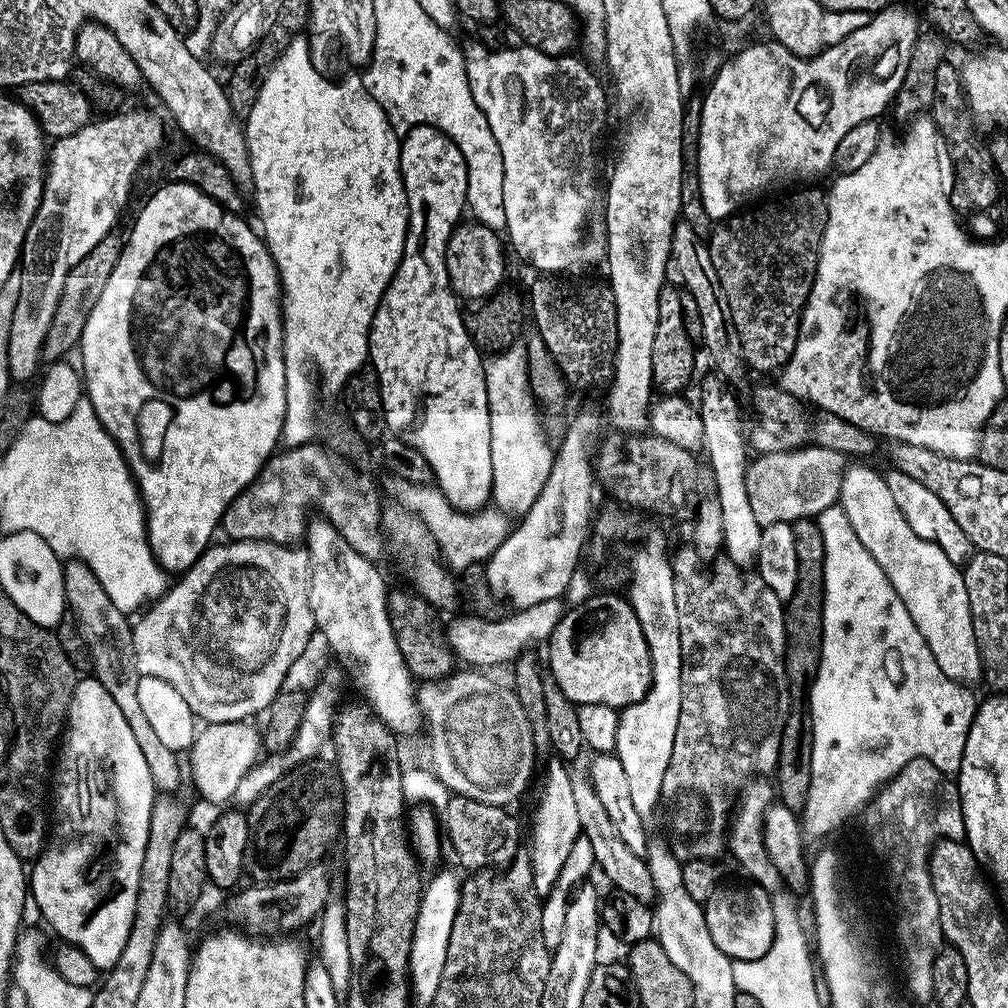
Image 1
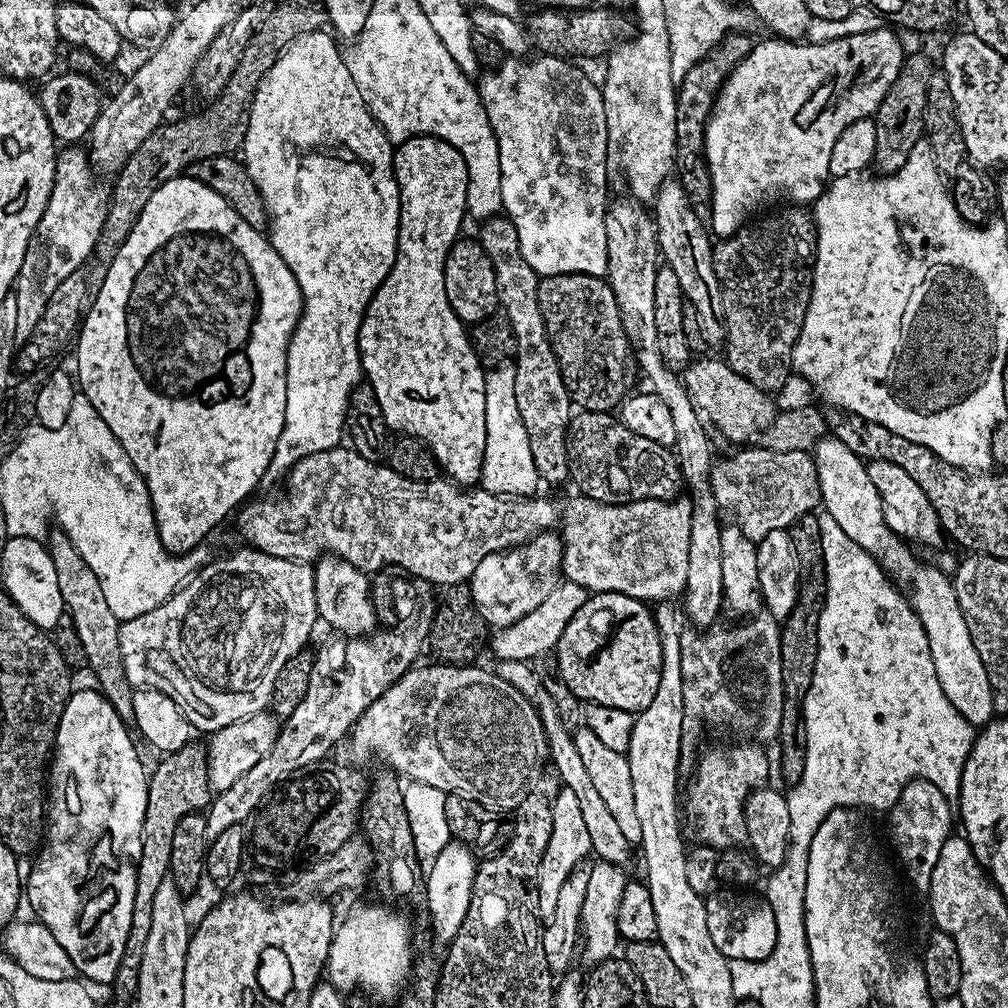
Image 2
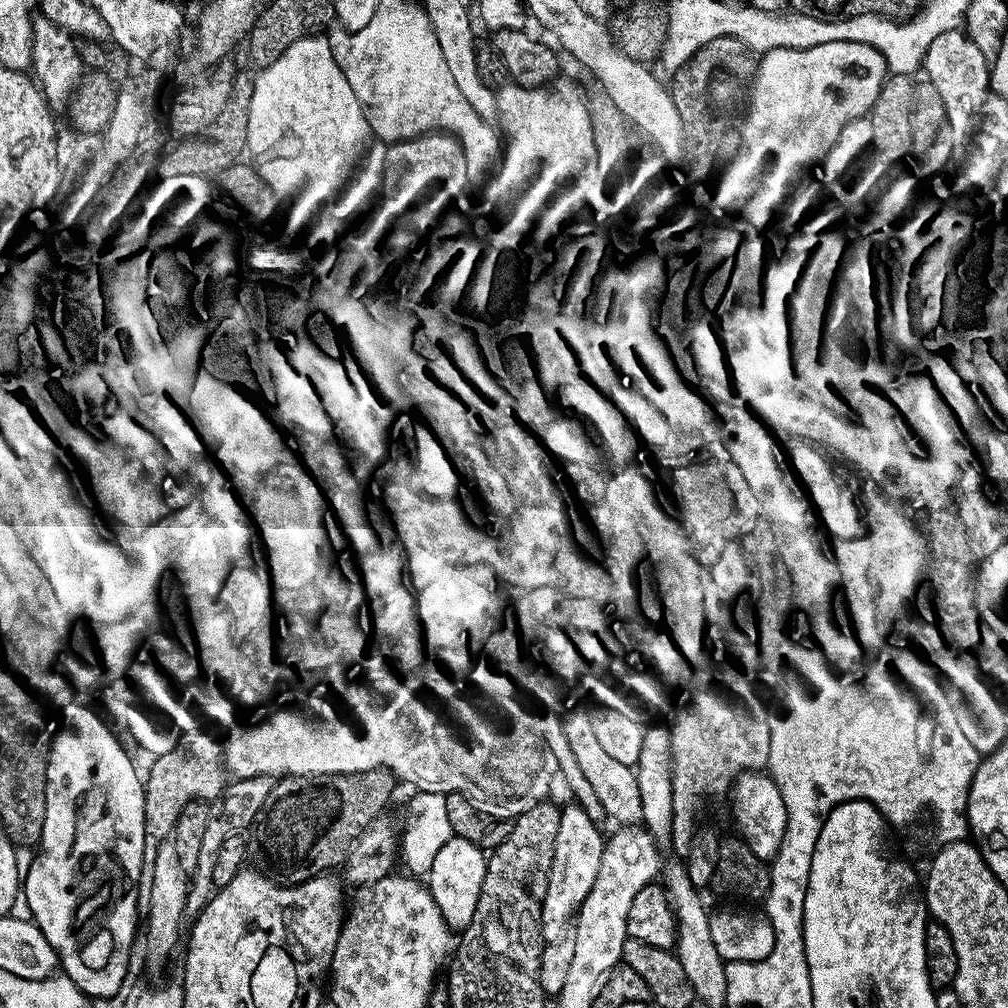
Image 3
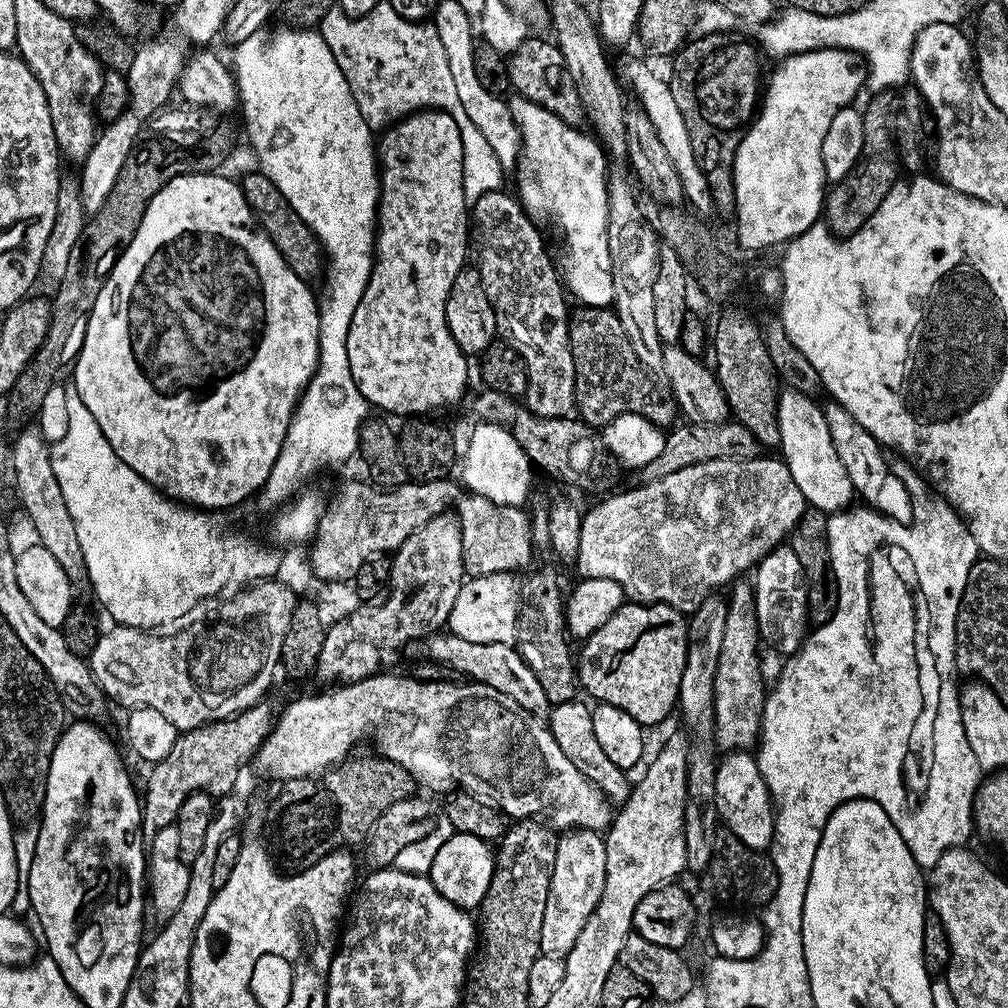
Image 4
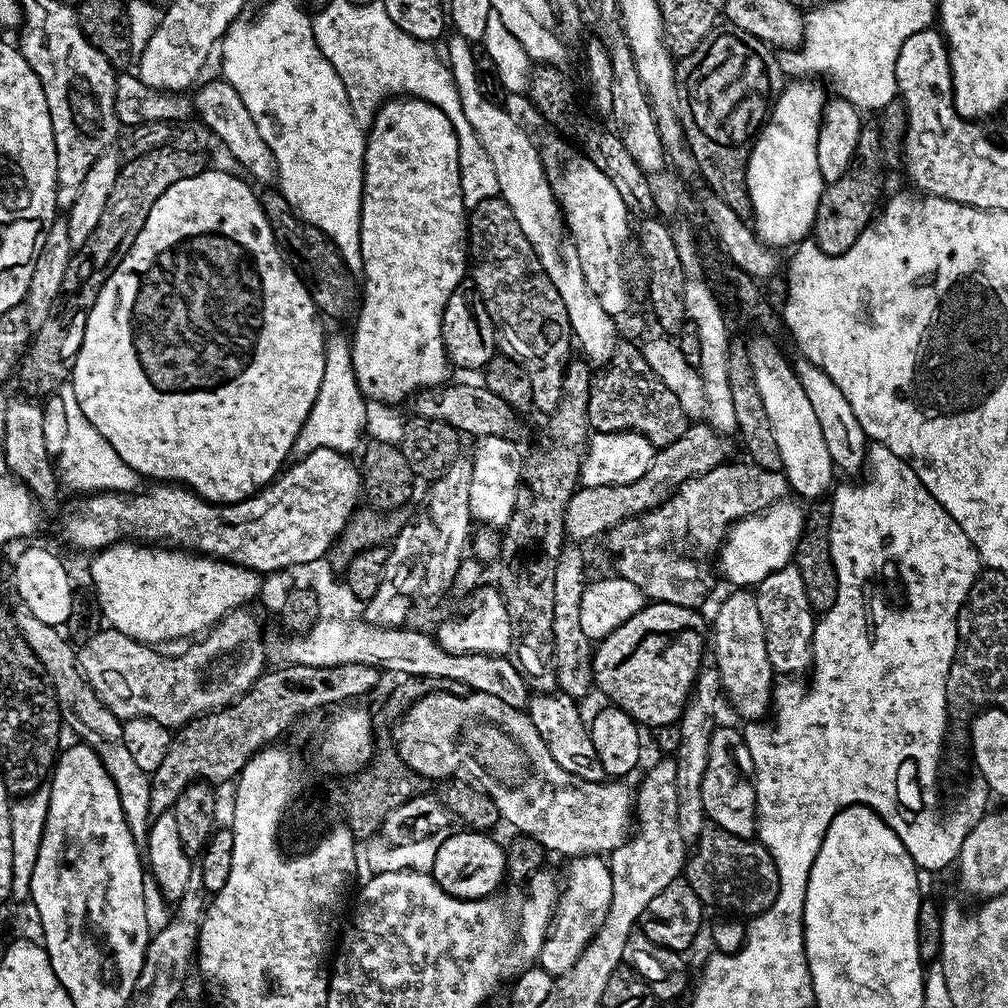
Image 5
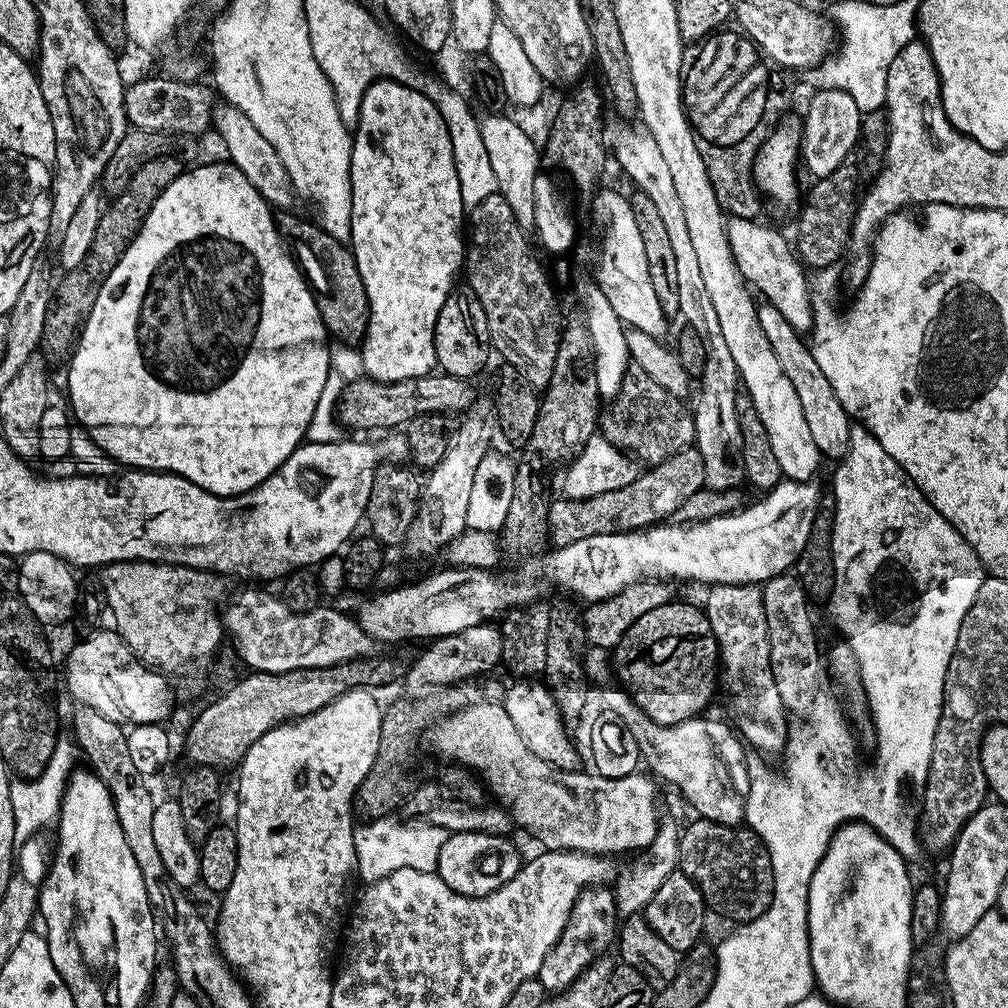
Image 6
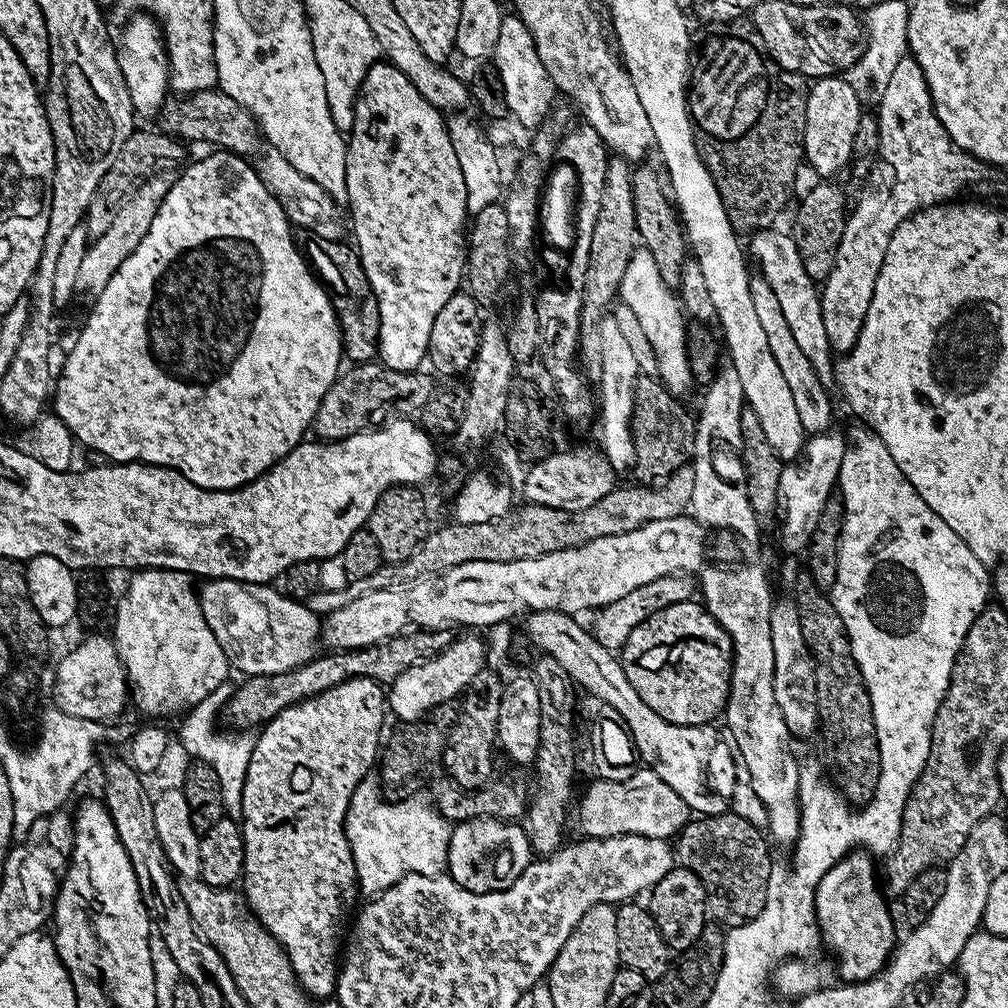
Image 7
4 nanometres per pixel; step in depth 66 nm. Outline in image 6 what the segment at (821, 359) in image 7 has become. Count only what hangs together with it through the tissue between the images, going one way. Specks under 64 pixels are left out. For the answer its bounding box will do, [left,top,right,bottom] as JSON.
[725,216,813,334]

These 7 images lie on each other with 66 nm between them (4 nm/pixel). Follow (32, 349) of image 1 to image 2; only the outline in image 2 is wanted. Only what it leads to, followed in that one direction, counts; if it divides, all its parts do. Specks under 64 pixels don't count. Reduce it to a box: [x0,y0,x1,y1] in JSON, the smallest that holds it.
[14,146,109,342]

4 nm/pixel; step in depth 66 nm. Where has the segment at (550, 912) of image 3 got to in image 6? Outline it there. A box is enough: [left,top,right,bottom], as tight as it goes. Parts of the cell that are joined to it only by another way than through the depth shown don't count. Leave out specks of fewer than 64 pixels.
[538,886,618,994]

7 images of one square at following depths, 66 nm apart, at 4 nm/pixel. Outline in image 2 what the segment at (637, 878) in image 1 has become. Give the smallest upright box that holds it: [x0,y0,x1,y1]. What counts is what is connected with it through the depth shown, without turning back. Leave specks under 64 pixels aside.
[496,660,632,867]

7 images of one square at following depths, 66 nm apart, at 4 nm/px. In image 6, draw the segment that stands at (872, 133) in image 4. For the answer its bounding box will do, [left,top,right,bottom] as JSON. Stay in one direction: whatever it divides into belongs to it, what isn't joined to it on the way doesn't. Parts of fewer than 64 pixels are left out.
[794,162,860,269]

